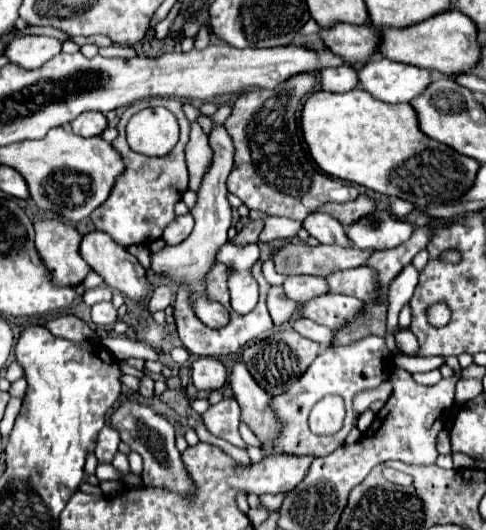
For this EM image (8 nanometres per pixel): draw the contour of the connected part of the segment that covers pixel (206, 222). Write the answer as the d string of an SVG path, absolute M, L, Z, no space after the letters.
M212 123L212 131L210 131L210 147L212 147L212 161L210 167L204 173L202 185L198 189L198 199L196 205L192 207L192 217L196 221L194 231L188 235L188 239L184 239L180 245L176 247L164 247L158 253L150 253L152 259L152 269L156 273L162 273L174 281L182 281L188 283L190 291L192 291L192 301L194 301L194 311L196 317L210 329L222 329L224 325L228 325L230 315L228 311L216 301L208 301L208 297L204 295L204 275L208 273L208 267L212 267L212 263L216 261L216 251L224 245L224 241L228 241L228 229L232 225L232 207L226 199L226 179L232 171L232 161L234 161L234 147L230 141L230 135L224 131L224 125Z

